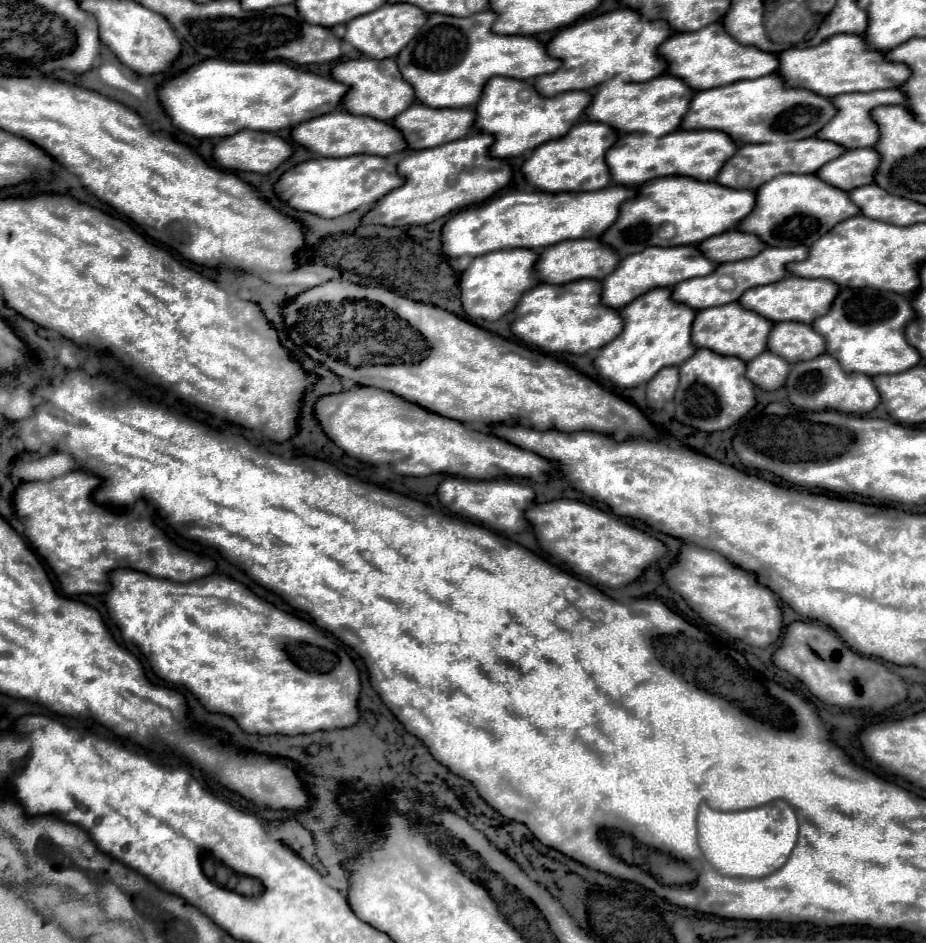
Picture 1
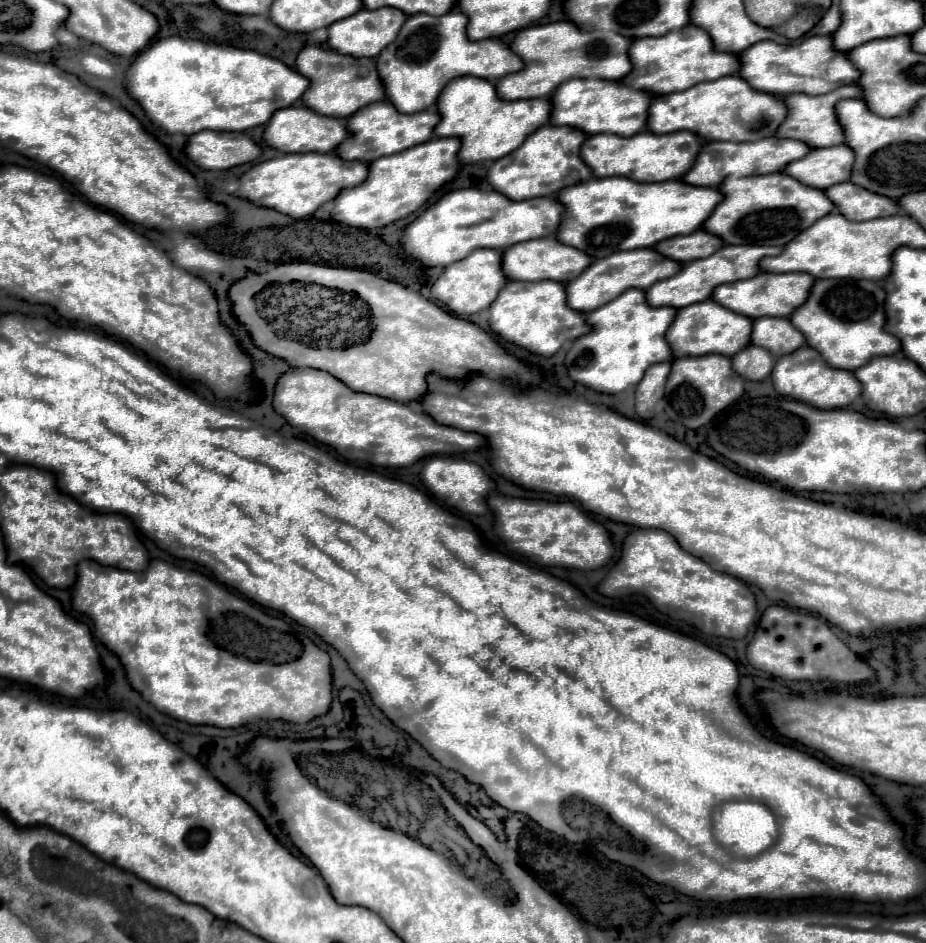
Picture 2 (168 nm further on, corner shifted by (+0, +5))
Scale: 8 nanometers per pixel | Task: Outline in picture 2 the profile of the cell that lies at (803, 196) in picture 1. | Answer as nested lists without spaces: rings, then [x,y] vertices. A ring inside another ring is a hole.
[[[780,172],[746,178],[728,176],[728,180],[724,180],[724,184],[718,188],[724,192],[724,200],[714,208],[712,216],[708,216],[702,230],[718,236],[724,244],[784,246],[798,232],[810,228],[816,220],[834,210],[834,204],[824,196],[822,190],[804,186]]]

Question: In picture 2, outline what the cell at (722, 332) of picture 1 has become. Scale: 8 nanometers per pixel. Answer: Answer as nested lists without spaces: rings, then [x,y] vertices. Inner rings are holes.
[[[704,300],[700,304],[690,304],[688,308],[680,308],[676,312],[674,322],[666,332],[668,346],[672,348],[672,358],[676,356],[704,356],[704,354],[722,354],[734,356],[742,348],[748,346],[748,336],[752,330],[752,320],[740,316],[714,300]]]

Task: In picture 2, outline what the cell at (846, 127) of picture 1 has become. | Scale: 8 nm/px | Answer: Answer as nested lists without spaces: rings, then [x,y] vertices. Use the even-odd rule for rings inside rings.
[[[850,84],[844,88],[836,88],[832,92],[820,94],[820,96],[806,96],[806,94],[788,94],[782,98],[784,106],[788,108],[788,116],[784,120],[784,124],[780,124],[776,136],[778,138],[792,138],[792,140],[800,140],[810,148],[824,148],[824,146],[838,146],[844,144],[844,132],[836,120],[834,114],[834,104],[838,100],[844,98],[860,98],[860,90],[858,86]]]

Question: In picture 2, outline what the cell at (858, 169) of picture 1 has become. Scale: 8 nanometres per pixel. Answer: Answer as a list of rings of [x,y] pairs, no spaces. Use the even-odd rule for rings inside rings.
[[[848,146],[836,148],[814,148],[800,160],[788,162],[782,172],[796,176],[802,184],[812,184],[812,188],[828,188],[850,178],[854,164],[854,152]]]

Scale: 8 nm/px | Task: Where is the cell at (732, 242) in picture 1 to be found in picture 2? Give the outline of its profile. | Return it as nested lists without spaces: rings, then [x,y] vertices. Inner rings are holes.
[[[696,230],[688,236],[674,236],[672,240],[662,240],[660,244],[654,244],[652,248],[658,254],[662,254],[674,262],[686,264],[686,262],[704,258],[704,256],[710,256],[712,252],[720,250],[722,246],[724,244],[720,238],[716,238],[704,230]]]

